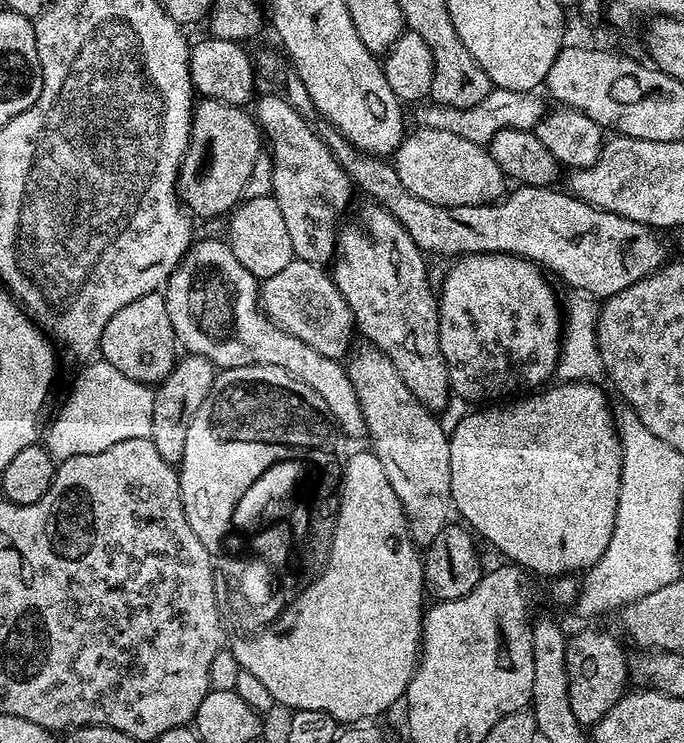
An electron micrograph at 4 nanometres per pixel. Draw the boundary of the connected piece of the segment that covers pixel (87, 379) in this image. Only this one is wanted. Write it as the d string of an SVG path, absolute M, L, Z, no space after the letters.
M102 358L85 364L88 365L73 382L60 413L53 418L52 425L50 420L46 428L46 447L57 462L78 454L98 454L102 450L110 450L114 442L126 442L130 438L146 440L150 437L155 391L149 385L126 378L122 370L110 366L110 362Z

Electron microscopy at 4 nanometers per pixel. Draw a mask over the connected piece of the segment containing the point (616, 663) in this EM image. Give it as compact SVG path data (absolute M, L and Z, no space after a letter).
M584 626L581 632L569 635L566 646L570 710L574 710L574 718L585 726L597 724L626 695L630 684L630 666L619 642L608 632L588 627L592 626Z

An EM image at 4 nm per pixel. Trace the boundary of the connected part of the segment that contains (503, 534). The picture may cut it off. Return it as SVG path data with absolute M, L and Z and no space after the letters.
M574 380L571 382L556 382L551 386L545 387L543 390L536 390L531 393L532 396L529 400L516 400L513 399L511 402L501 403L499 406L484 406L481 412L472 412L469 416L464 416L460 421L456 424L456 429L450 432L450 442L449 442L449 450L450 450L450 490L452 491L452 501L451 503L454 505L455 511L460 511L459 519L463 521L465 525L481 541L489 540L490 543L493 544L494 547L497 548L498 551L501 552L504 556L509 556L511 563L513 565L519 566L521 569L527 570L529 573L537 572L540 576L552 576L551 578L560 578L565 574L572 574L568 572L576 572L579 573L581 570L587 570L592 567L593 564L598 562L598 558L602 558L602 554L606 554L606 546L610 546L610 538L614 534L614 526L616 525L616 515L618 514L618 498L620 497L620 479L622 478L622 446L620 445L620 434L618 431L618 420L614 415L612 416L612 412L608 409L608 400L604 397L604 392L600 389L601 385L596 382L589 382L587 380Z

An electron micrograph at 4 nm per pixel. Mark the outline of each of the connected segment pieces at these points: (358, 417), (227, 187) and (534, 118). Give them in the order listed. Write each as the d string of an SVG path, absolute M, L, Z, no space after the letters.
M204 240L199 244L200 241L189 248L179 266L168 275L168 282L162 288L166 311L170 314L170 326L174 326L179 347L185 353L206 358L220 370L251 364L278 366L294 378L298 378L298 382L306 382L306 386L310 386L314 394L318 394L318 398L326 402L330 414L336 419L336 424L345 437L363 437L366 431L362 406L359 405L358 394L355 393L348 377L347 367L341 361L318 354L314 346L306 346L306 342L294 338L289 332L283 332L264 315L260 303L261 285L256 276L250 274L250 270L246 270L242 262L238 262L238 258L234 258L227 243L220 241L219 244L216 240Z
M207 98L201 99L193 107L192 129L184 161L180 164L178 185L178 195L183 207L193 217L223 217L231 213L242 199L243 187L249 181L250 170L262 151L260 125L256 123L251 111L244 111L248 110Z
M493 87L492 92L486 94L486 98L482 98L482 102L478 102L478 106L451 108L445 104L429 103L429 108L421 110L419 123L425 128L450 130L450 134L458 134L458 138L467 138L470 142L487 146L494 138L494 134L498 134L498 130L526 130L527 132L535 130L538 122L542 122L546 111L546 105L544 105L545 97L543 95L540 97L540 94L536 90L527 92L526 90L506 90L505 88Z

